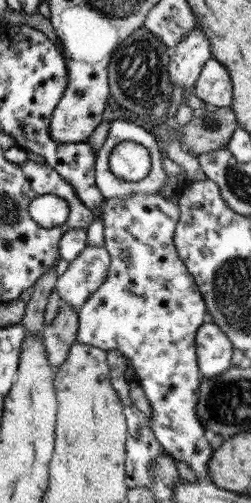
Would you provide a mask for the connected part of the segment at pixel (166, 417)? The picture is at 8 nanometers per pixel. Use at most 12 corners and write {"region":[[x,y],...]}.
{"region":[[160,193],[102,205],[77,340],[136,371],[162,449],[211,482],[207,312]]}

